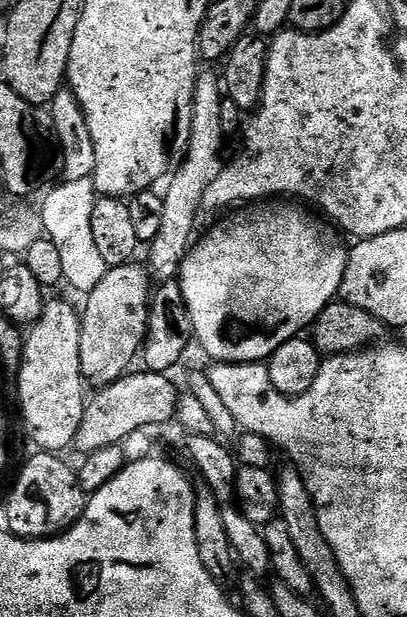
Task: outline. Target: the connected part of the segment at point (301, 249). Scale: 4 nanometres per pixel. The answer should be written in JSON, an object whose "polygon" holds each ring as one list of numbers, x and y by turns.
{"polygon":[[262,201,227,214,222,217,227,219,220,220,206,239,199,238,191,246,182,262,176,282,182,286,197,346,198,343,202,346,210,361,261,363,269,360,280,345,299,338,305,327,307,330,314,324,318,314,335,302,341,292,348,254,347,244,342,244,343,236,317,214,293,205,298,206,290,201]]}

